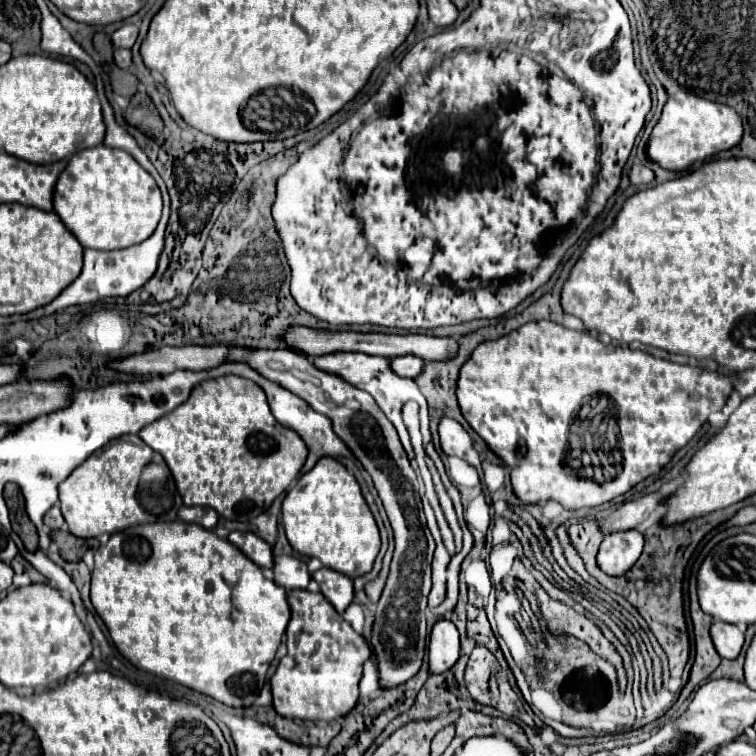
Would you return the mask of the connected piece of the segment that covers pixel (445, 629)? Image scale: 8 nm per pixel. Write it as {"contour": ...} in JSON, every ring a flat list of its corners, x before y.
{"contour":[[440,618,434,624,430,632,428,656,430,656,432,674,440,674,456,664,460,656,460,640,458,640,458,630,454,622,450,622,448,618]]}

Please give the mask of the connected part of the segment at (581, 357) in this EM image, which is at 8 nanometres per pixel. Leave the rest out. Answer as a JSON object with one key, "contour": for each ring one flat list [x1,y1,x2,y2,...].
{"contour":[[538,320,528,322,520,326,518,330,490,342,482,342,470,356,470,360,462,366,460,378,458,378,458,402,464,418,468,424,486,440,486,444,492,448,496,456,502,458,502,462,510,468,514,494,522,502,542,502,542,500,556,500,564,508,584,508,584,506,598,506,604,504,624,492,628,492,632,486,642,482,644,478,660,472,672,456,686,446,694,434,700,430,700,426,708,420,710,412,722,410,730,394,734,392,734,380,736,374,722,374,722,372,710,372,702,366,688,366,688,364,674,364,670,360,654,358,652,354,646,354,642,350,632,350,628,346,612,346,604,344,598,338,592,338,588,332,576,332,568,330,562,324,550,322,550,320]]}

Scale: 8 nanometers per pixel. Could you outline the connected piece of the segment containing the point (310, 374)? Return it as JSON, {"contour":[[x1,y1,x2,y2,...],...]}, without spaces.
{"contour":[[184,346,184,348,158,348,158,350,150,350,150,352,142,352,142,354,132,354,126,358,116,358,110,360,106,366,116,370,116,372,124,372,124,374,170,374,174,370,210,370,214,366,218,366,220,362,224,362,226,358,230,360,244,360,248,362,254,370,258,370,260,374,264,374,268,380,280,382,282,386,286,386,288,390,292,390,294,394,298,394,300,398,304,398,316,412,328,416,332,420,334,432,346,442,346,446,354,452,354,456,362,462,362,466,366,468,366,472,372,476,374,486,378,490,378,496,384,504,384,510,388,514,390,526,394,530,394,558,390,564,390,574,386,580,386,586,382,590,382,596,374,608,374,624,372,624,372,640,370,640,370,650,372,656,376,656,378,662,378,684,382,690,394,688,394,686,402,686,404,682,408,682,410,678,414,678,422,666,422,658,424,658,424,650,426,650,426,600,430,594,430,562,432,562,432,554,434,554,434,538,426,526,426,516,422,510,422,502,418,496,418,480,416,474,406,458,404,448,400,446,398,434,394,430,394,426,390,424,390,420,384,416,384,412,378,408,378,404,374,402,374,398,368,392,362,392,354,386,350,386,348,382,340,380,334,374,326,374,322,370,318,370,310,360,306,360,304,356,298,356,292,350,286,348,278,348,278,350,244,350,244,348,228,348,228,346]]}

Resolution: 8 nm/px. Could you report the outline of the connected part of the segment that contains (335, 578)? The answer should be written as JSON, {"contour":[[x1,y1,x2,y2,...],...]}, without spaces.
{"contour":[[320,568,312,574,312,578,318,582,320,592,326,596,326,600,330,600,336,612,342,614,346,606,354,600,354,586,348,576,330,568]]}

